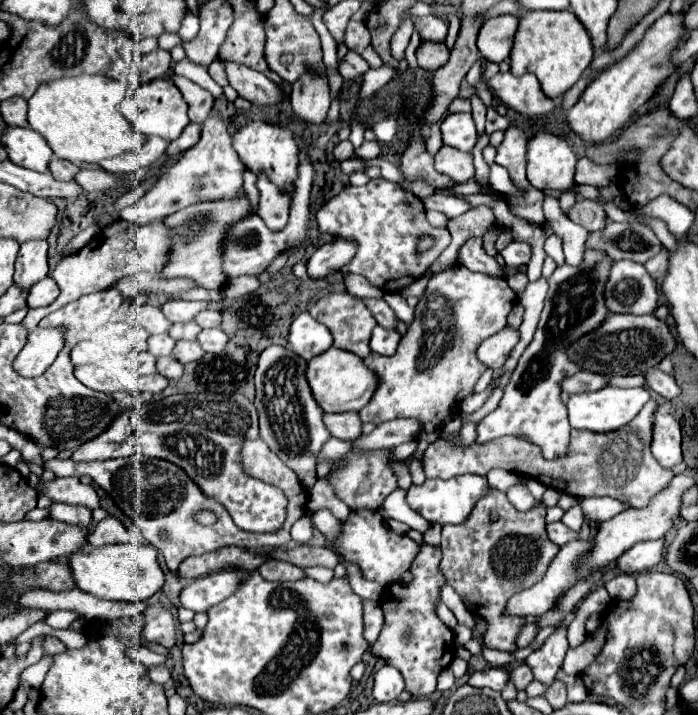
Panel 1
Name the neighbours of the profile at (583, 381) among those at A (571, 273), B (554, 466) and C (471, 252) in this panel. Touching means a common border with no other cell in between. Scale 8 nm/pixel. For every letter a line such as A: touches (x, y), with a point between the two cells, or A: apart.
A: touches (568, 377)
B: apart
C: apart

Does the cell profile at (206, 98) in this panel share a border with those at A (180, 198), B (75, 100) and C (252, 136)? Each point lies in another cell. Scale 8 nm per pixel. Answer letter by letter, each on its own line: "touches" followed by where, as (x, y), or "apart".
A: touches (208, 117)
B: apart
C: apart

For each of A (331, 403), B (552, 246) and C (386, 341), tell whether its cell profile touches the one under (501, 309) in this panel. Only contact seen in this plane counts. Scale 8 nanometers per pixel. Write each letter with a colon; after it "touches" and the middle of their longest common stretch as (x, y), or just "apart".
A: touches (376, 383)
B: apart
C: touches (389, 354)

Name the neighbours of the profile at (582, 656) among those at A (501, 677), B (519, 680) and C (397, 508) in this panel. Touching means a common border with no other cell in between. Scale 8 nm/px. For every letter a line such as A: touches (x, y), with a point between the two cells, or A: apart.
A: apart
B: apart
C: apart

